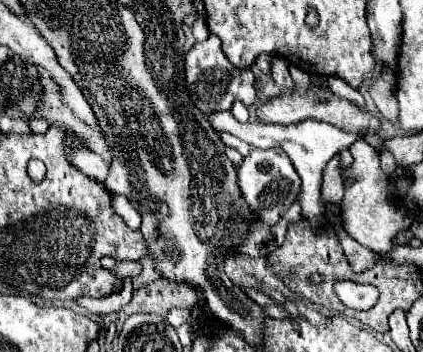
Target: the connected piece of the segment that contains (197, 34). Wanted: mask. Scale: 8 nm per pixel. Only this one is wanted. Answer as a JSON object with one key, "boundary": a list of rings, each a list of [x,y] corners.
{"boundary":[[[199,16],[196,18],[192,26],[192,33],[198,42],[202,42],[208,38],[210,32],[207,28],[206,21],[203,18]]]}

